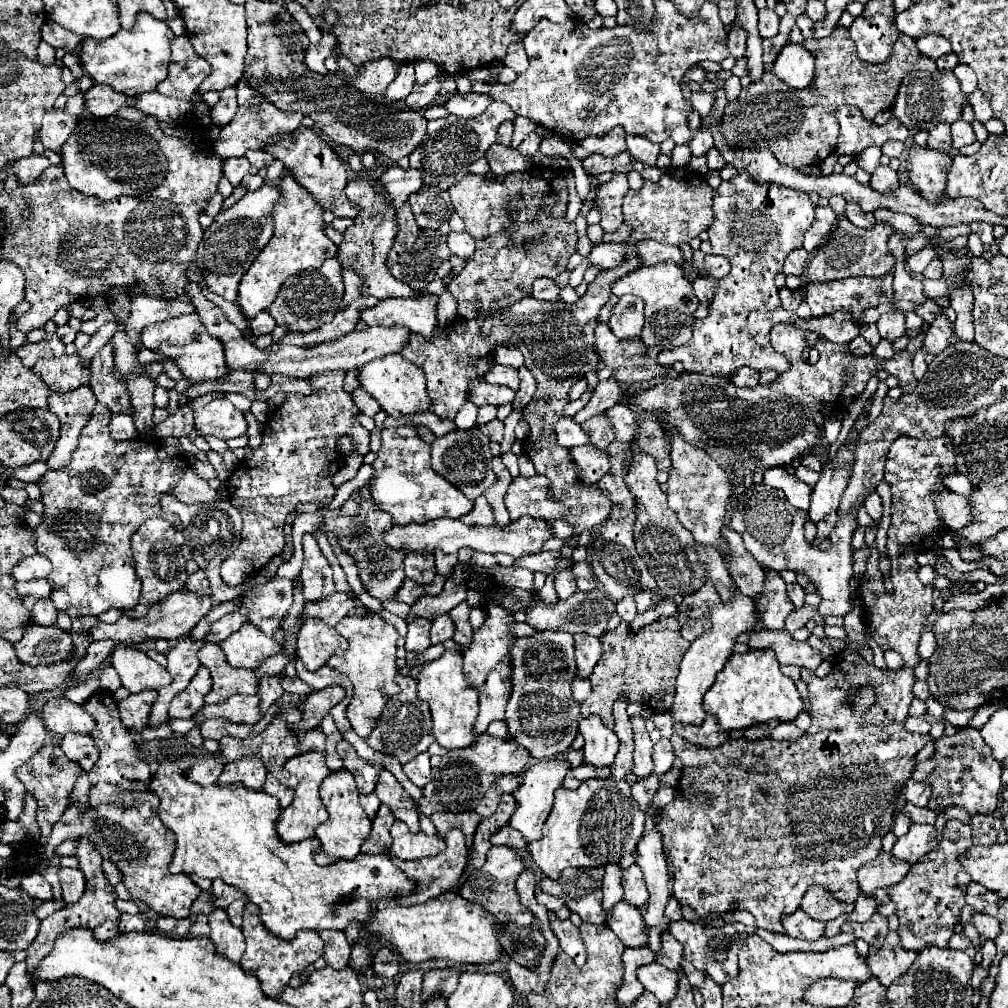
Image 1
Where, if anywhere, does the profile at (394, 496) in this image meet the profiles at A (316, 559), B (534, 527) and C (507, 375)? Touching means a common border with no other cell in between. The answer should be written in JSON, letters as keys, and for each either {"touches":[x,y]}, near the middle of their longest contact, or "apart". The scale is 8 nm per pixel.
{"A":"apart","B":{"touches":[426,522]},"C":"apart"}

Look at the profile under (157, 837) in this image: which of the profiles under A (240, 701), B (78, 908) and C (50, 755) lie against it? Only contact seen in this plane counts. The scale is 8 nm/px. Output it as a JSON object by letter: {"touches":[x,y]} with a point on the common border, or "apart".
{"A":"apart","B":{"touches":[94,846]},"C":{"touches":[63,810]}}

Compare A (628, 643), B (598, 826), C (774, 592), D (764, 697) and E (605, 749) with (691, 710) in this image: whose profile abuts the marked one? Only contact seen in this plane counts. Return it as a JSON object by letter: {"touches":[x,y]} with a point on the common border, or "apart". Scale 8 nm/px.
{"A":{"touches":[676,676]},"B":"apart","C":{"touches":[755,610]},"D":{"touches":[712,684]},"E":"apart"}

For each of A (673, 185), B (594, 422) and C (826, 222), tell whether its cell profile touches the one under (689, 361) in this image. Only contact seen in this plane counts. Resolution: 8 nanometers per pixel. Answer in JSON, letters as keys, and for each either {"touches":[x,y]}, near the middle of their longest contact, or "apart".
{"A":{"touches":[712,210]},"B":"apart","C":{"touches":[809,226]}}

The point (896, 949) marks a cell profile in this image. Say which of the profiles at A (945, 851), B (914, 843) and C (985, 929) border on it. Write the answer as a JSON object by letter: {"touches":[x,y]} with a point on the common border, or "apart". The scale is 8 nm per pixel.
{"A":{"touches":[902,946]},"B":"apart","C":"apart"}

